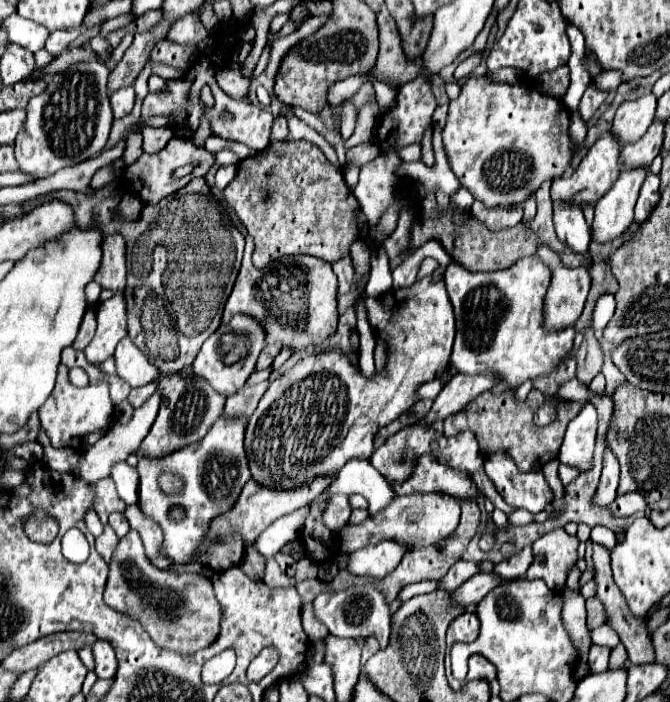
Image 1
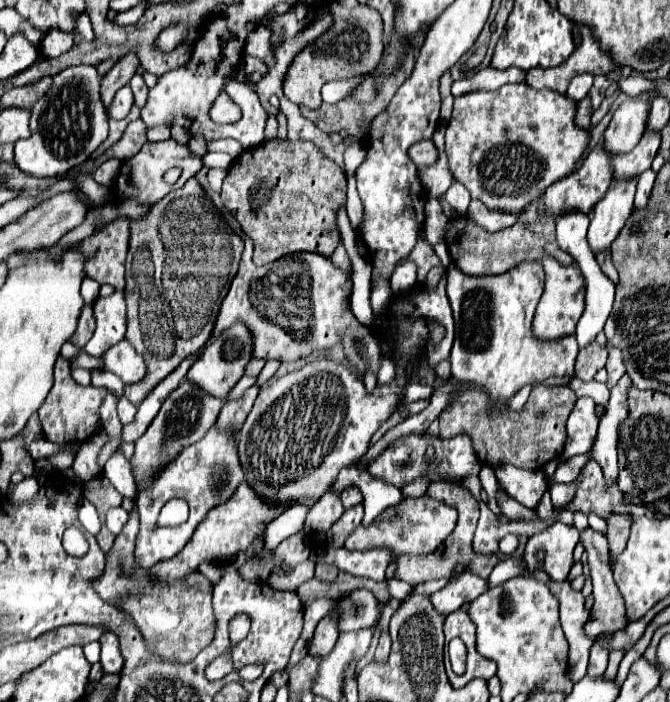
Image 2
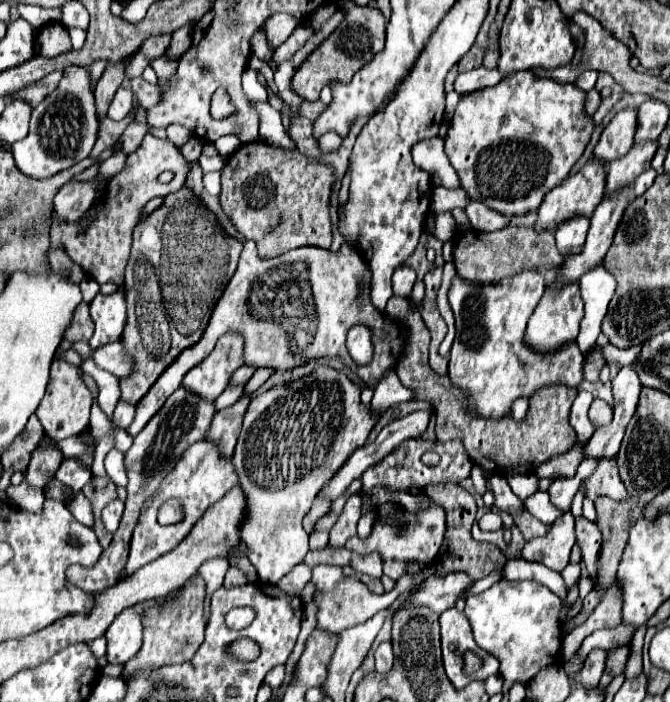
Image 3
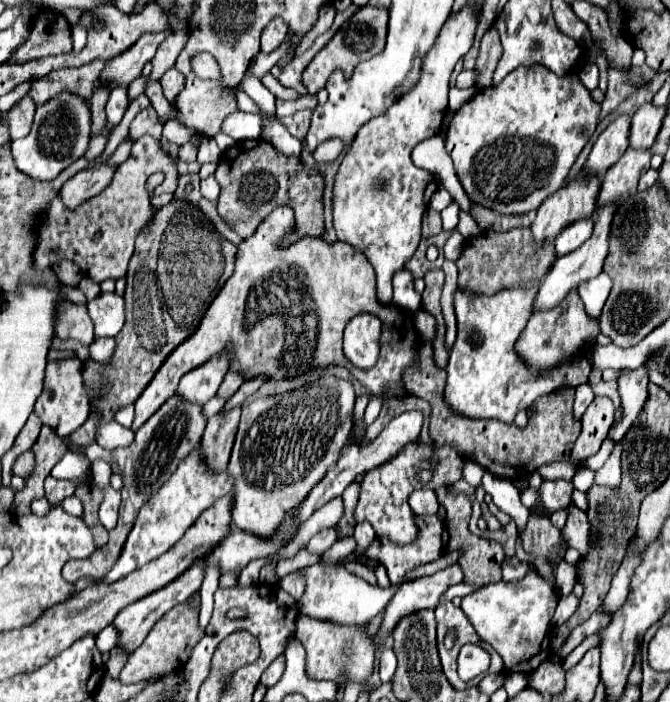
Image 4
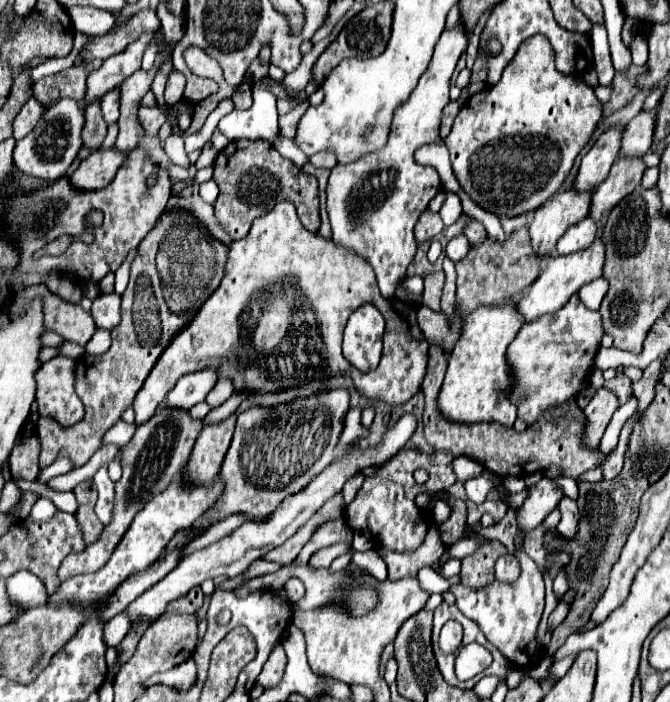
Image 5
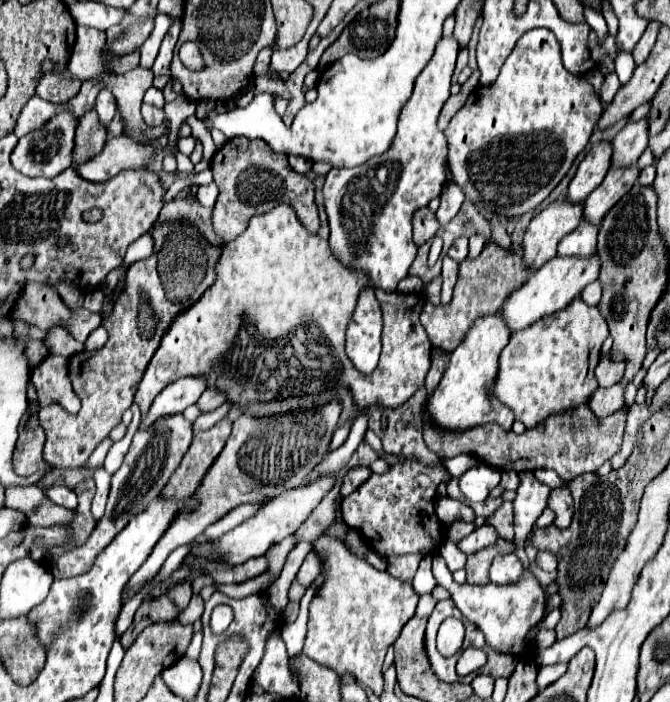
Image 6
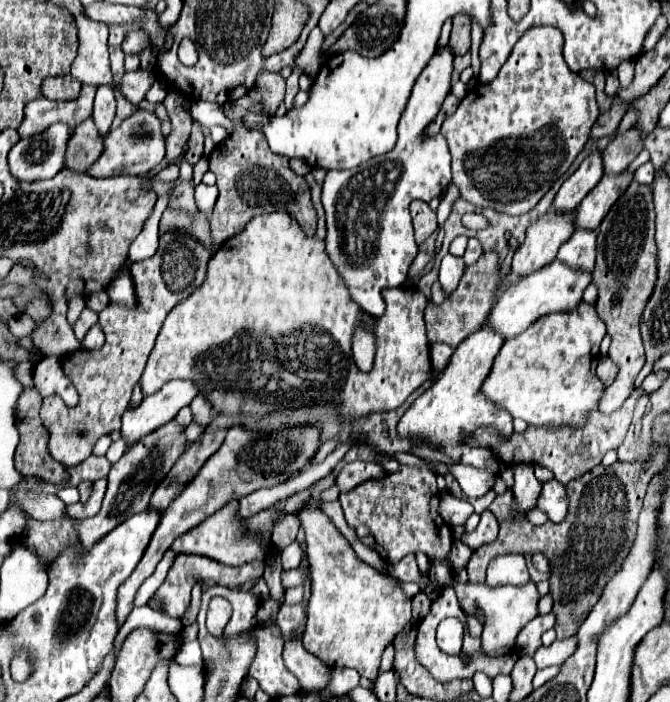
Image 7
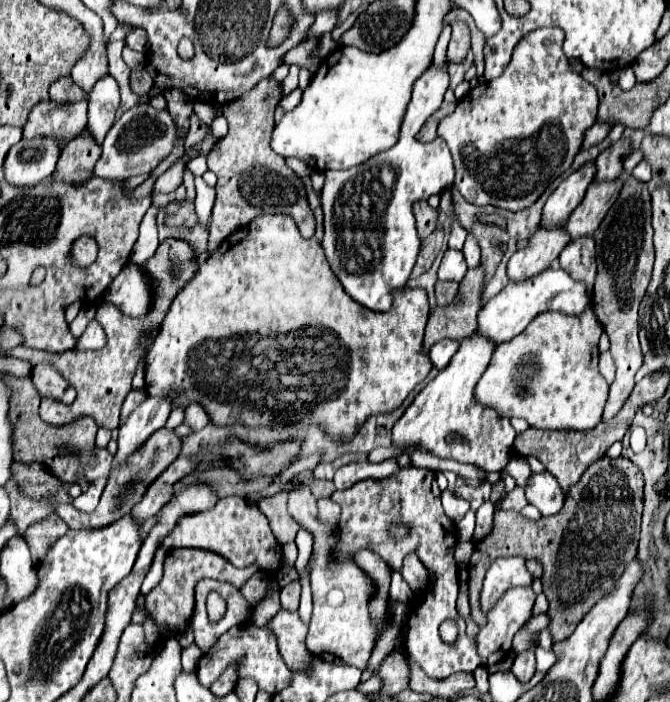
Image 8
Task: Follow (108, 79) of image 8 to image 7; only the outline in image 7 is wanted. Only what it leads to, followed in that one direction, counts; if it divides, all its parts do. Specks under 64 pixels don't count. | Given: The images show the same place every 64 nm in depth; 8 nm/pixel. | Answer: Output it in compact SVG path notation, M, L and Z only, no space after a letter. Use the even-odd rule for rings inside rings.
M98 86L96 88L96 98L94 98L94 124L98 128L100 136L106 136L110 130L110 124L114 120L116 114L116 96L114 96L114 88L112 86Z

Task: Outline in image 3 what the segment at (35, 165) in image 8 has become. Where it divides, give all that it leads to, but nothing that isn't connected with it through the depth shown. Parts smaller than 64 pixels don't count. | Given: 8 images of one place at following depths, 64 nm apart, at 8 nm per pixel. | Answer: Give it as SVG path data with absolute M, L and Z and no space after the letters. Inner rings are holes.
M68 68L64 72L60 88L56 88L52 96L48 96L34 108L30 120L30 132L24 140L12 144L12 156L22 174L38 180L52 178L60 170L66 170L72 164L88 158L96 142L96 134L98 134L98 118L88 72L86 68Z

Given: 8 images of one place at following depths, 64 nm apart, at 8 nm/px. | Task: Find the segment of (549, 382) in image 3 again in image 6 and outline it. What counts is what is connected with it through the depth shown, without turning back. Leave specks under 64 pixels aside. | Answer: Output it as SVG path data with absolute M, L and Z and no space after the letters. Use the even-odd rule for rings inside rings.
M486 316L484 320L476 320L476 328L472 328L472 332L468 332L464 342L450 354L450 364L440 384L434 388L434 392L428 396L424 404L422 412L424 416L428 416L428 420L432 420L430 424L434 424L440 430L448 428L452 432L460 432L460 430L470 430L472 426L478 424L496 422L506 432L512 430L512 422L514 422L512 410L500 404L500 400L496 400L490 394L490 386L496 376L498 356L502 348L508 344L508 340L510 340L508 328L504 328L504 324L496 320L496 316Z

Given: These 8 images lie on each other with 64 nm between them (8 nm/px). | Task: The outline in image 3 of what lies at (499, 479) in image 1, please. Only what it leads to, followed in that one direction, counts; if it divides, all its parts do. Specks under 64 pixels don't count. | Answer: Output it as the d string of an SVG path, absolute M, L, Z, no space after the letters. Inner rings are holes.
M508 472L508 484L512 492L518 498L528 498L532 492L538 490L538 478L534 474L518 474L518 472Z

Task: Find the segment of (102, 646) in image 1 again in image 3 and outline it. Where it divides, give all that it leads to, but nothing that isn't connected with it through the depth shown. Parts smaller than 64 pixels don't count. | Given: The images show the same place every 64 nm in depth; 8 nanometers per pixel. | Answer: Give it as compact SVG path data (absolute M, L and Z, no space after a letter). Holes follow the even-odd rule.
M184 586L168 592L166 596L150 598L146 602L140 602L140 604L134 604L134 606L122 610L116 616L116 620L112 622L112 626L108 628L108 632L106 632L106 638L108 638L108 662L124 664L128 658L132 658L142 646L146 612L156 608L156 606L174 602L180 596L182 590L184 590Z

